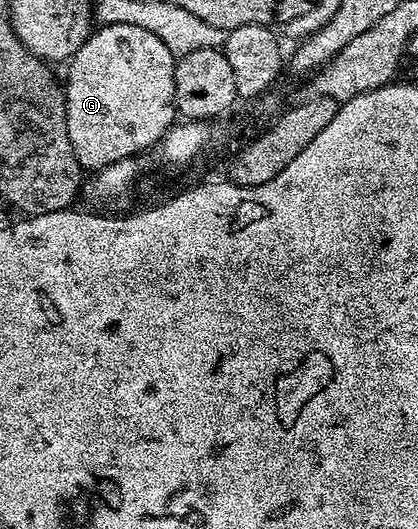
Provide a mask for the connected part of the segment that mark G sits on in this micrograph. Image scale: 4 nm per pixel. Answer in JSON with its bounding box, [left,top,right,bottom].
[64,23,176,171]

